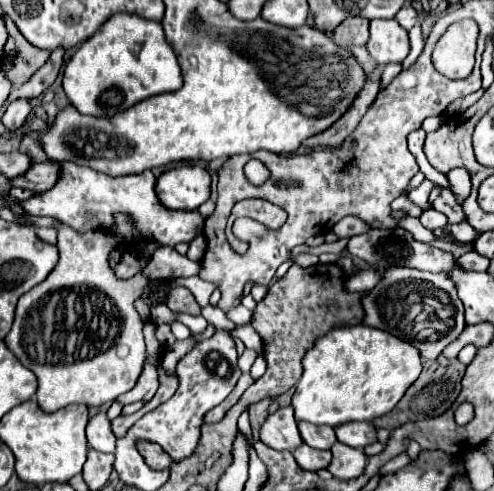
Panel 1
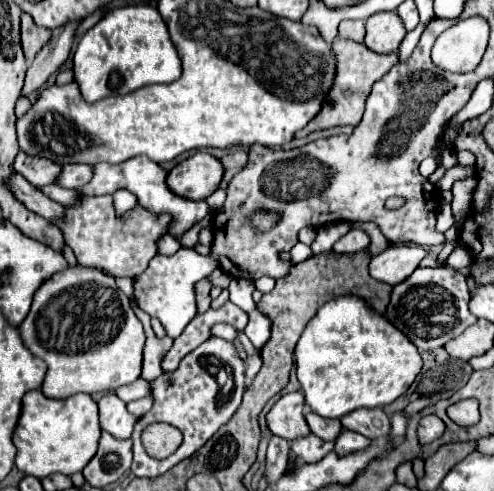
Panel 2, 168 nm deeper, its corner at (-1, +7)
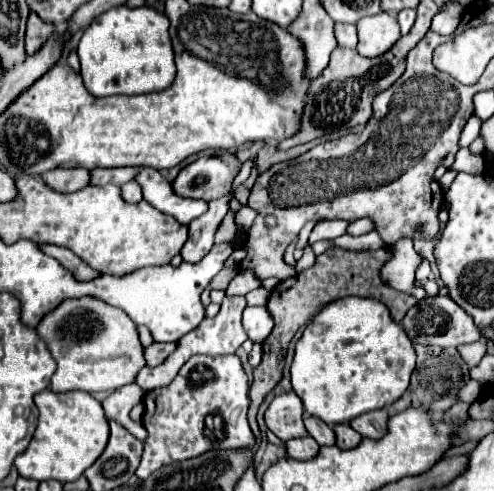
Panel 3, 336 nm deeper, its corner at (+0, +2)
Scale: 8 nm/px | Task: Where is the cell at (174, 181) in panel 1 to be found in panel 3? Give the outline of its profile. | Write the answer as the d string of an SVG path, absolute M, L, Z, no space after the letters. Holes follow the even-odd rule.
M224 153L218 157L200 157L178 173L174 191L180 197L212 201L230 191L230 185L238 171L240 161L232 153Z

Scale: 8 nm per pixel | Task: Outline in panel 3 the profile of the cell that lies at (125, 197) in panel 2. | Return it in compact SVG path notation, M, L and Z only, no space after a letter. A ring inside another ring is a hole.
M134 180L124 184L124 187L122 187L122 197L126 201L130 201L130 203L140 201L140 199L143 199L140 185Z

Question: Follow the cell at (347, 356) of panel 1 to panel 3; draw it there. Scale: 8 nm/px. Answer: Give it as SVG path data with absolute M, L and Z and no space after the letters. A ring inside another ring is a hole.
M344 297L328 303L312 319L312 323L306 325L294 349L290 377L294 393L302 399L306 413L320 417L328 425L336 425L336 423L348 423L362 413L382 409L394 403L408 389L414 367L416 367L414 345L406 337L406 331L398 323L394 323L390 311L382 305L382 301Z

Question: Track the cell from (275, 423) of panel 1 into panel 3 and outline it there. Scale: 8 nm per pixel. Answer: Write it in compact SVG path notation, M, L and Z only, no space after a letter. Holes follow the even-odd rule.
M286 391L274 397L264 417L266 417L266 425L276 433L276 437L286 443L288 439L308 435L302 423L302 415L304 415L302 401L294 391Z

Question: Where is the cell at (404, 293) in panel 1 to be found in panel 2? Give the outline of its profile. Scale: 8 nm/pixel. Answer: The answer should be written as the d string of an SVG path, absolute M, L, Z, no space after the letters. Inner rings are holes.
M449 264L419 266L407 280L393 286L385 318L397 326L419 350L435 350L463 334L477 318L469 312L467 276Z

